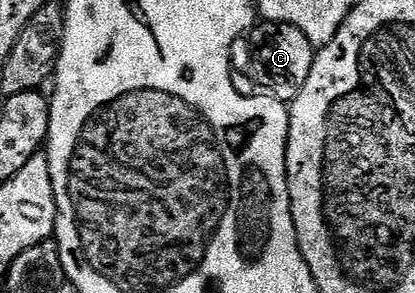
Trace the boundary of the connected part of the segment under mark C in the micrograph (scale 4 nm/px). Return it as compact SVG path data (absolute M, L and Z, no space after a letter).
M273 20L257 23L247 33L248 48L252 51L252 68L256 71L256 80L267 95L281 101L291 102L306 86L310 70L314 66L317 49L312 47L310 38L298 30L298 26L279 24Z

